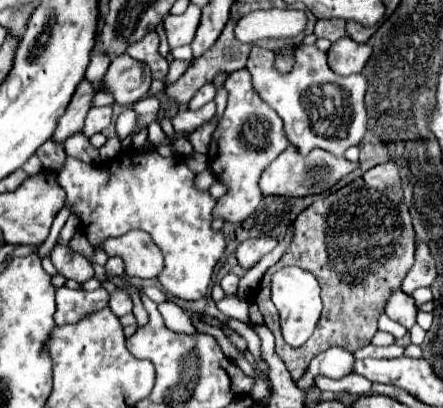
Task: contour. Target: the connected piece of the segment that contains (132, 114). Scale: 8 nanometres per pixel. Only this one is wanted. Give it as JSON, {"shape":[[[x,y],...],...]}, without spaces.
{"shape":[[[124,109],[116,119],[116,135],[120,139],[126,139],[138,125],[138,113],[134,109]]]}

